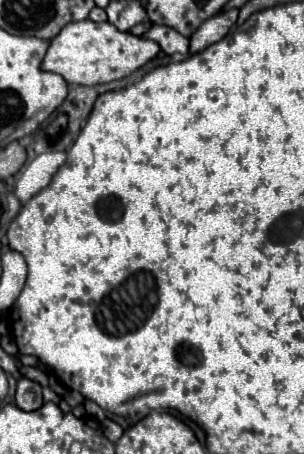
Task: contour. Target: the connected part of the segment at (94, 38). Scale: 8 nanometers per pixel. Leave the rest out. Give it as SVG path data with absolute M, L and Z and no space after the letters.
M82 20L66 24L54 38L48 40L48 50L40 64L40 70L60 74L68 84L92 86L120 80L132 74L148 60L152 60L158 52L160 48L156 48L152 40L144 40L142 36L134 36L128 32L118 32L110 22L98 24L92 20Z

